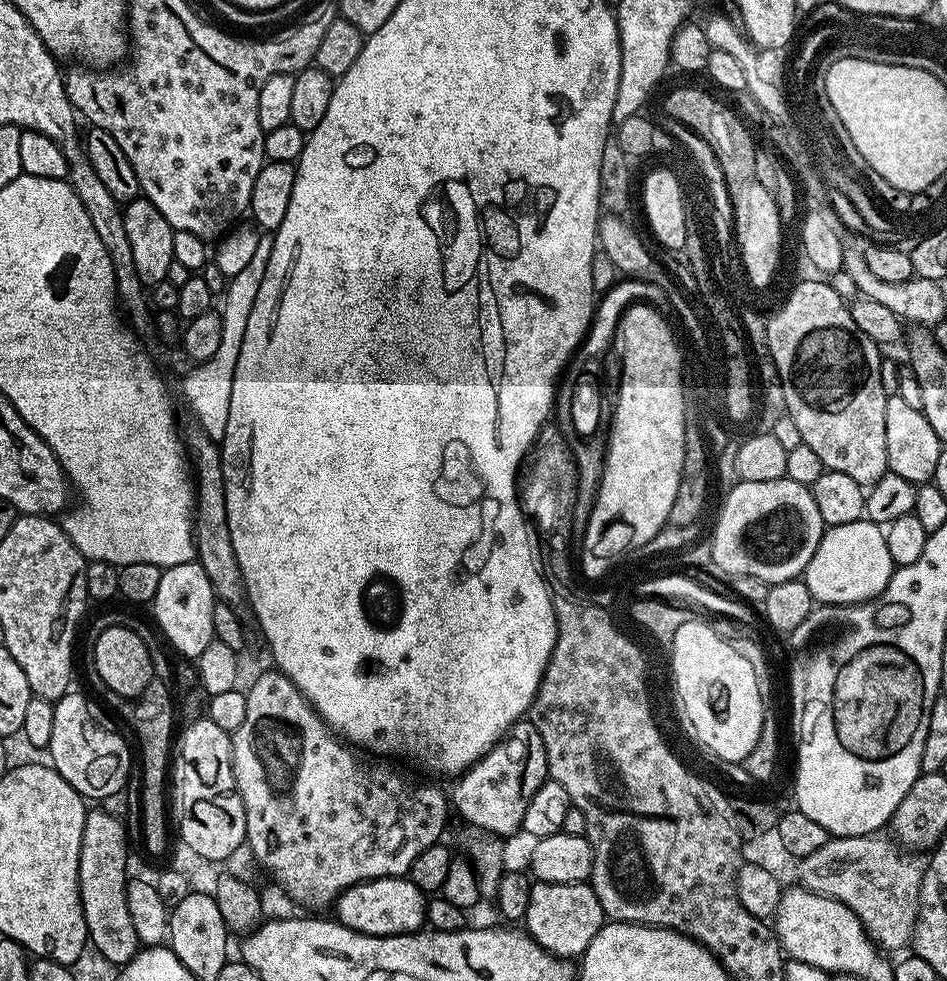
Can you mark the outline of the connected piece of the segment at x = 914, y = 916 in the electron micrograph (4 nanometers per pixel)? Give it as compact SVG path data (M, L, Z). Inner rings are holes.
M873 834L829 838L822 850L814 850L814 854L799 861L799 883L811 892L829 896L850 906L850 910L858 914L869 940L885 953L893 954L899 948L907 949L916 935L925 865L922 860L920 864L918 857L911 856L916 854L895 843L892 845L882 837Z

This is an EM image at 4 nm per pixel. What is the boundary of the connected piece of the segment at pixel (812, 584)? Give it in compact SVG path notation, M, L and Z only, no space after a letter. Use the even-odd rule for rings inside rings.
M867 518L846 522L846 526L825 527L802 577L813 601L820 606L855 606L880 596L894 571L884 534L881 525Z

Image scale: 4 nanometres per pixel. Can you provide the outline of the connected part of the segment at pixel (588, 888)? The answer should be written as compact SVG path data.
M533 883L530 890L530 906L526 906L522 924L527 935L538 942L551 956L579 958L583 956L594 934L606 923L598 894L594 894L591 883L542 884Z

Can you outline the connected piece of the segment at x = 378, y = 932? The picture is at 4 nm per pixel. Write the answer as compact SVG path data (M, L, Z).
M387 876L377 880L363 880L347 888L334 905L335 919L350 930L371 936L397 936L419 932L425 927L428 914L426 893L408 876Z

